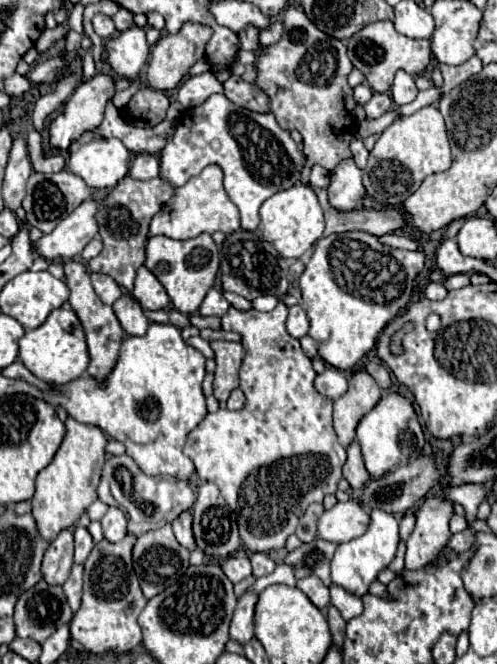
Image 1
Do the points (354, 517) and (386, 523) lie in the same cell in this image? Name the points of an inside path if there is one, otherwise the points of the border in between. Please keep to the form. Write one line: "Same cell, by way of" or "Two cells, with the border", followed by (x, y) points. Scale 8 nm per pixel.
Two cells, with the border (338, 546), (341, 543), (346, 543), (351, 541), (351, 539), (360, 537), (367, 531), (370, 523), (368, 512)

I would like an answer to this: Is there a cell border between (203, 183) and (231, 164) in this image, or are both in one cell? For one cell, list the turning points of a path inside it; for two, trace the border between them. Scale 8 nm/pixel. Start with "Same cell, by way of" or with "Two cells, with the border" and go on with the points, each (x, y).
Two cells, with the border (174, 188), (185, 185), (191, 177), (199, 175), (207, 165), (219, 165), (224, 173), (226, 192), (229, 194), (231, 201), (237, 206), (237, 209)

